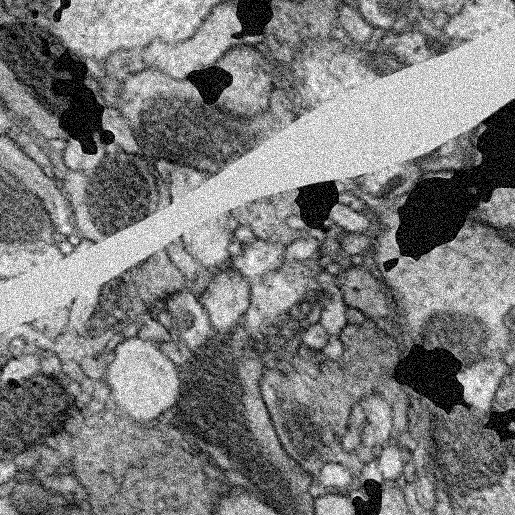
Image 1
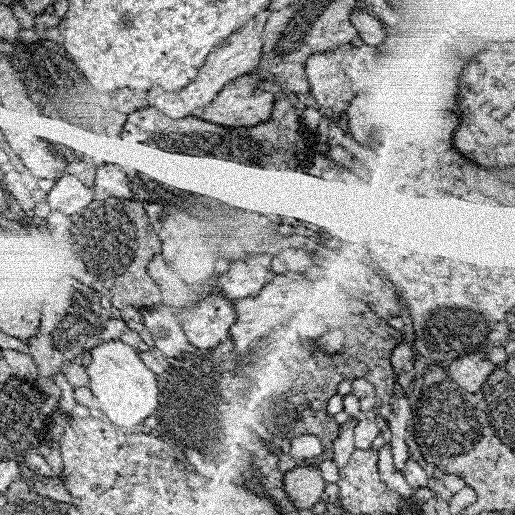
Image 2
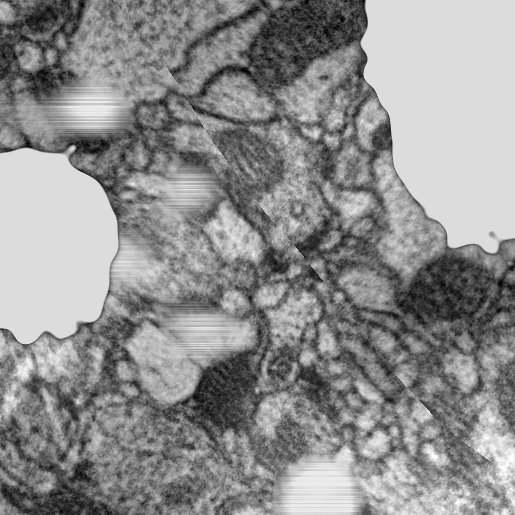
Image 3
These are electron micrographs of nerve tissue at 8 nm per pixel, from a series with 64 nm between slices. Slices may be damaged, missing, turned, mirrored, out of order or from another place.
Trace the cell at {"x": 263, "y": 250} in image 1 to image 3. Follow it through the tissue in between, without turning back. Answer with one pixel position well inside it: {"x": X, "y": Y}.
{"x": 264, "y": 296}

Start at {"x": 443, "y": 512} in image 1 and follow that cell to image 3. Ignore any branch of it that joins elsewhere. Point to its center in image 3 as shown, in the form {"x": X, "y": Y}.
{"x": 435, "y": 452}

